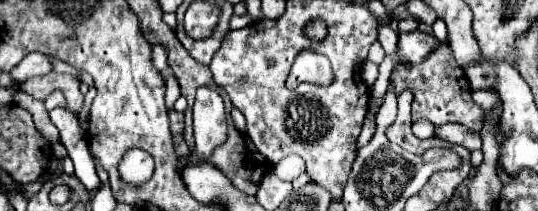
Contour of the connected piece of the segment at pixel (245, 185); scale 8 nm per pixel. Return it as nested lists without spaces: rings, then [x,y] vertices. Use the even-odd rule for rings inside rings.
[[[229,127],[227,131],[227,141],[219,147],[215,147],[213,155],[211,155],[211,163],[215,167],[219,167],[229,181],[233,181],[233,185],[241,191],[245,191],[247,195],[255,195],[257,191],[257,181],[261,181],[263,171],[247,171],[247,161],[245,161],[245,153],[255,151],[255,145],[249,141],[249,137],[245,137],[243,133],[239,133],[235,127]]]

